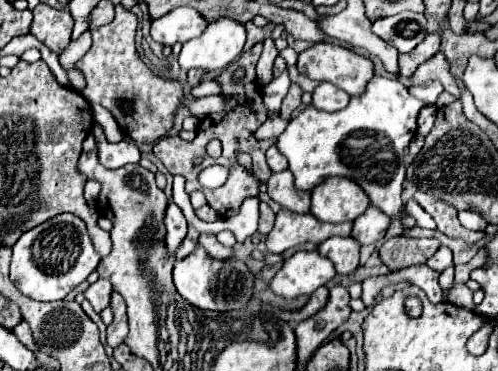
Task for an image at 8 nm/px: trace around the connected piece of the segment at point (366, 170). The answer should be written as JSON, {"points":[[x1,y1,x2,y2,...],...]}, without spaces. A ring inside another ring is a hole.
{"points":[[371,78,361,96,353,96,349,106,337,112,321,112,313,106,301,110,277,138,277,148,287,156,289,170,295,176,297,190,313,190,325,178,347,176,355,180,371,198,371,204,381,208,391,218,403,218,404,203,401,200,401,184,406,178,406,166,403,164,403,150,409,146,417,132,417,116,427,104,409,94,409,88,393,78]]}

